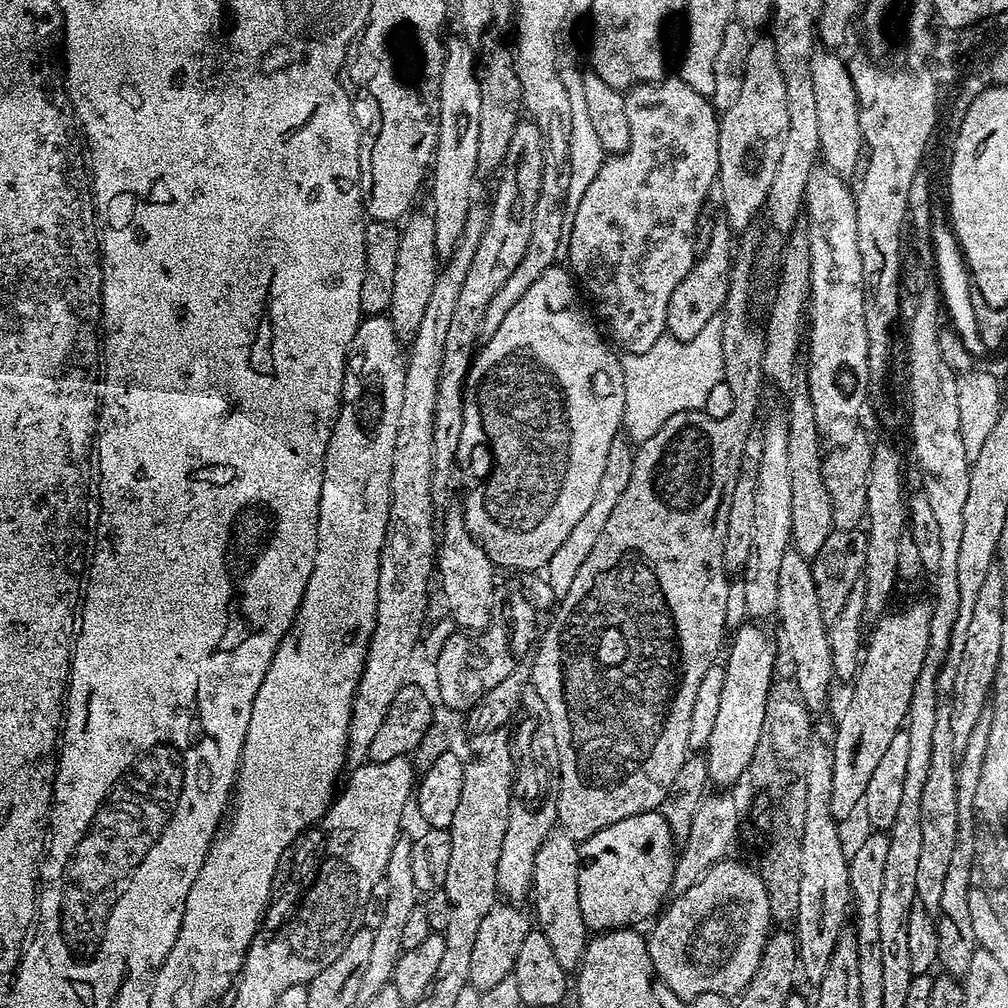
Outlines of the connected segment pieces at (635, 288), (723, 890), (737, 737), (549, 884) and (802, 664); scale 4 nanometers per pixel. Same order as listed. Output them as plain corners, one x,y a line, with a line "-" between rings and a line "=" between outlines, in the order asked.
665,78
657,80
655,84
637,84
627,89
624,100
626,115
630,124
629,146
622,153
609,155
598,170
594,182
590,182
590,186
586,186
586,194
582,194
582,202
578,202
578,210
574,214
566,264
577,285
583,289
586,296
586,291
588,291
588,296
592,299
593,304
591,304
591,307
594,312
594,307
596,307
596,312
600,315
601,321
599,320
599,323
603,325
606,332
606,327
608,327
609,333
607,332
607,335
610,337
611,343
621,353
646,354
646,350
655,348
661,343
660,335
663,337
666,332
666,310
670,306
670,294
674,294
674,290
678,290
678,282
682,282
682,278
686,278
686,274
698,259
695,248
696,223
700,214
705,211
704,199
707,198
708,191
711,188
713,191
720,174
718,170
718,130
720,129
720,121
717,109
711,99
698,94
696,90
690,90
690,86
686,86
679,78
672,78
672,80
671,78
=
725,858
710,866
700,881
681,896
673,897
655,917
652,933
647,933
654,970
679,1000
687,1002
702,994
739,996
750,978
754,978
762,950
773,931
764,879
755,867
747,868
732,859
=
745,622
731,633
726,648
728,660
723,661
726,682
722,682
718,718
706,749
709,781
720,790
731,789
731,784
745,779
754,758
754,746
758,746
758,738
762,734
762,722
766,718
766,698
774,679
772,671
776,668
778,644
773,637
772,640
768,637
766,629
756,624
759,623
=
563,830
553,831
538,850
534,860
530,901
536,907
534,920
538,931
546,934
562,970
572,974
579,969
588,948
590,929
582,918
578,906
578,870
580,869
580,844
571,840
=
789,550
782,558
782,567
778,573
778,606
774,613
775,619
780,619
780,636
778,644
781,649
788,651
792,659
791,679
795,680
798,690
802,690
802,698
808,704
809,709
817,710
828,700
828,687
834,683
831,658
831,642
828,637
828,627
822,606
818,606
818,586
814,586
814,574
809,557
801,552

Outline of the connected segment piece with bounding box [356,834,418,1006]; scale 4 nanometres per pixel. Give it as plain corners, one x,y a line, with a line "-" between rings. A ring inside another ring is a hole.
401,834
394,842
394,850
390,850
390,862
384,871
384,879
390,882
390,898
386,898
386,911
382,913
382,923
374,929
374,946
370,950
370,959
366,962
366,974
362,978
362,986
358,990
357,1005
363,1006
378,994
378,990
385,988
392,982
394,966
398,966
402,946
402,930
414,906
418,902
418,893
414,886
414,873
410,866
410,850
412,840
407,835

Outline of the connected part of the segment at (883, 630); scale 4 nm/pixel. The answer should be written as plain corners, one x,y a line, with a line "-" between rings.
927,603
908,604
905,608
889,611
881,620
876,621
866,640
863,649
862,663
859,672
851,685
852,697
836,724
836,737
830,740
832,749
832,773
834,774
834,791
830,793
830,810
837,822
850,814
850,810
863,801
866,786
874,774
882,754
890,746
896,732
905,727
910,710
910,698
914,694
914,682
918,682
918,674
922,674
922,666
926,662
926,650
930,642
930,620
932,609

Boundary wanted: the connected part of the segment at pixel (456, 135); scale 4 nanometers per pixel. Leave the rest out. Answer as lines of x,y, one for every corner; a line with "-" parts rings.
455,34
444,48
444,65
440,68
438,80
438,99
440,101
440,121
438,122
438,142
436,154
430,165
430,184
432,180
432,208
434,218
434,246
436,255
446,258
462,234
468,209
474,203
472,187
480,172
478,166
478,117
482,103
482,90
478,75
476,52
467,44
465,37

